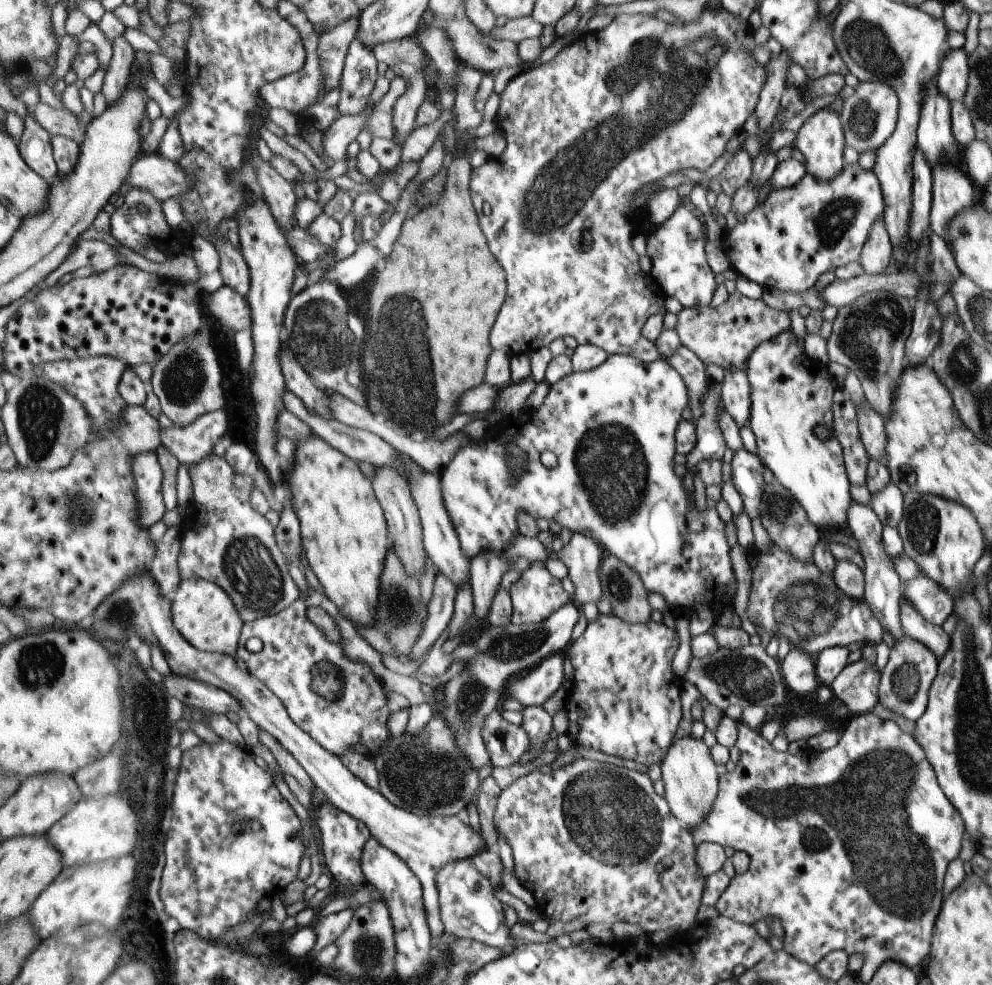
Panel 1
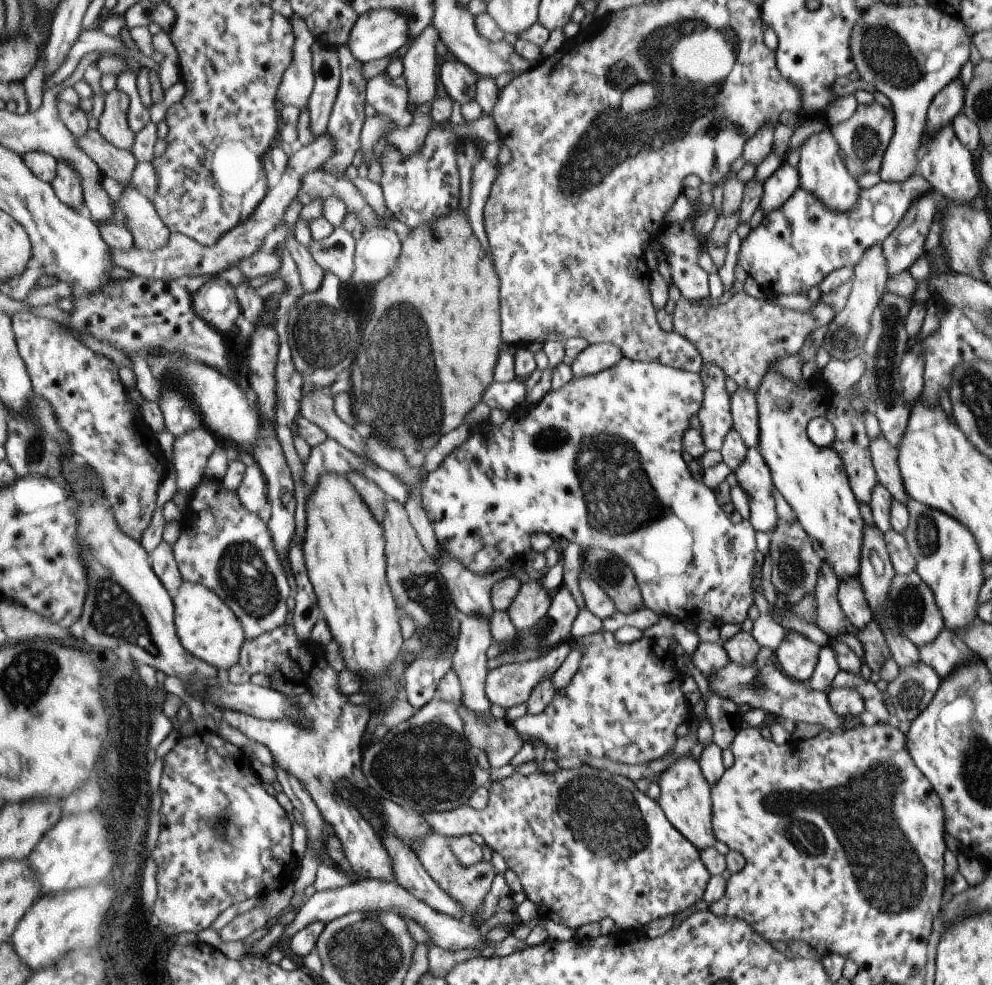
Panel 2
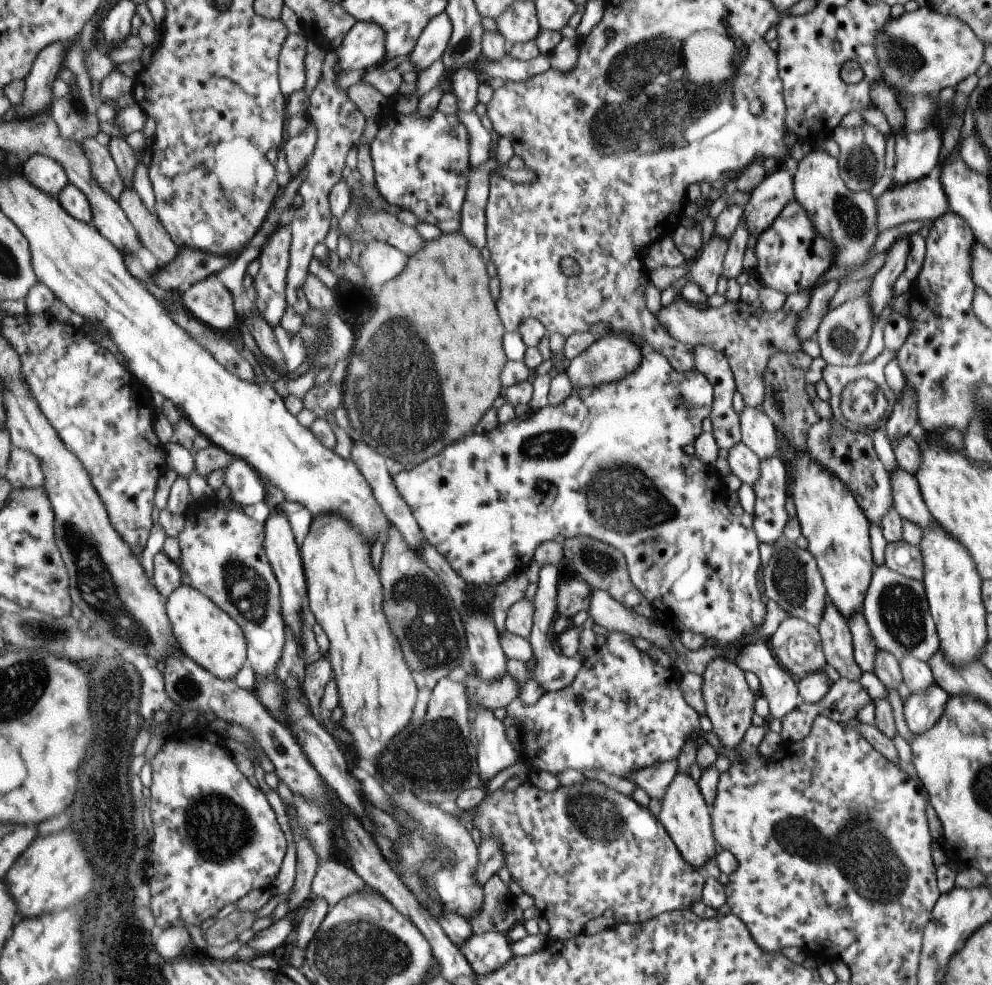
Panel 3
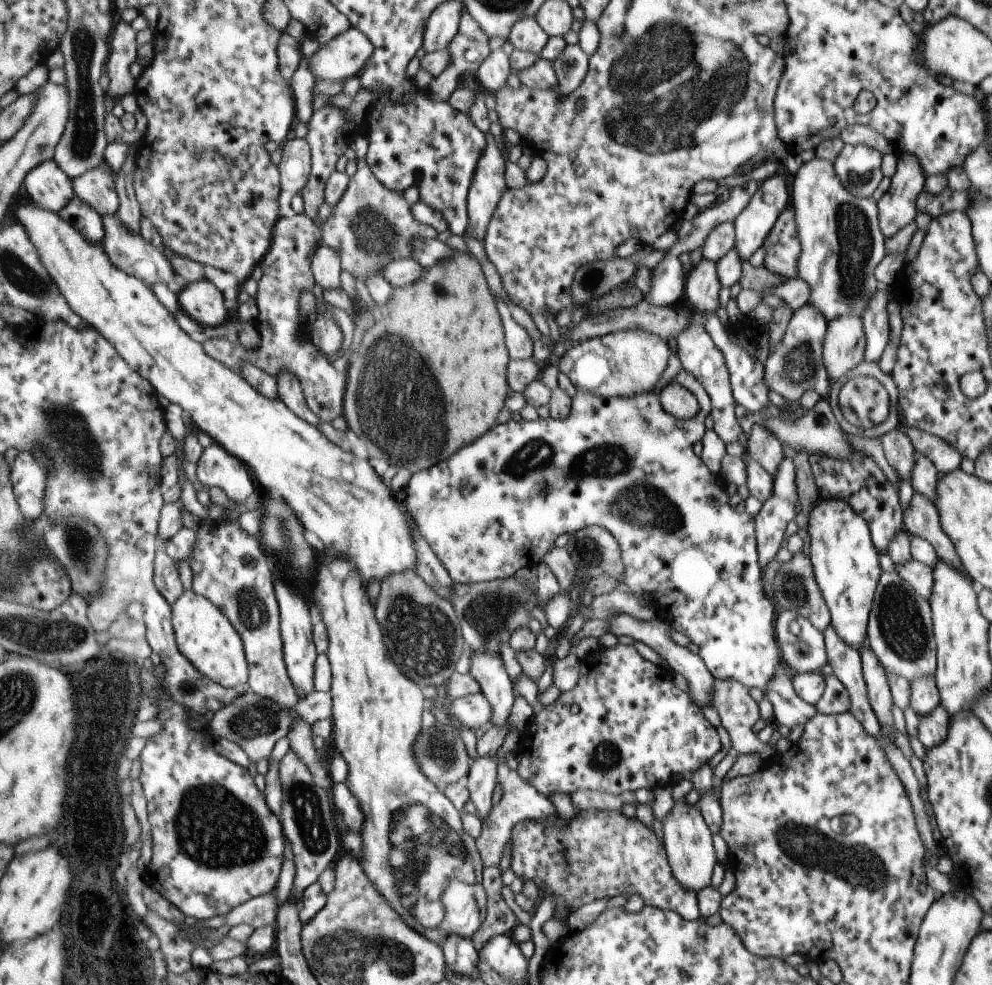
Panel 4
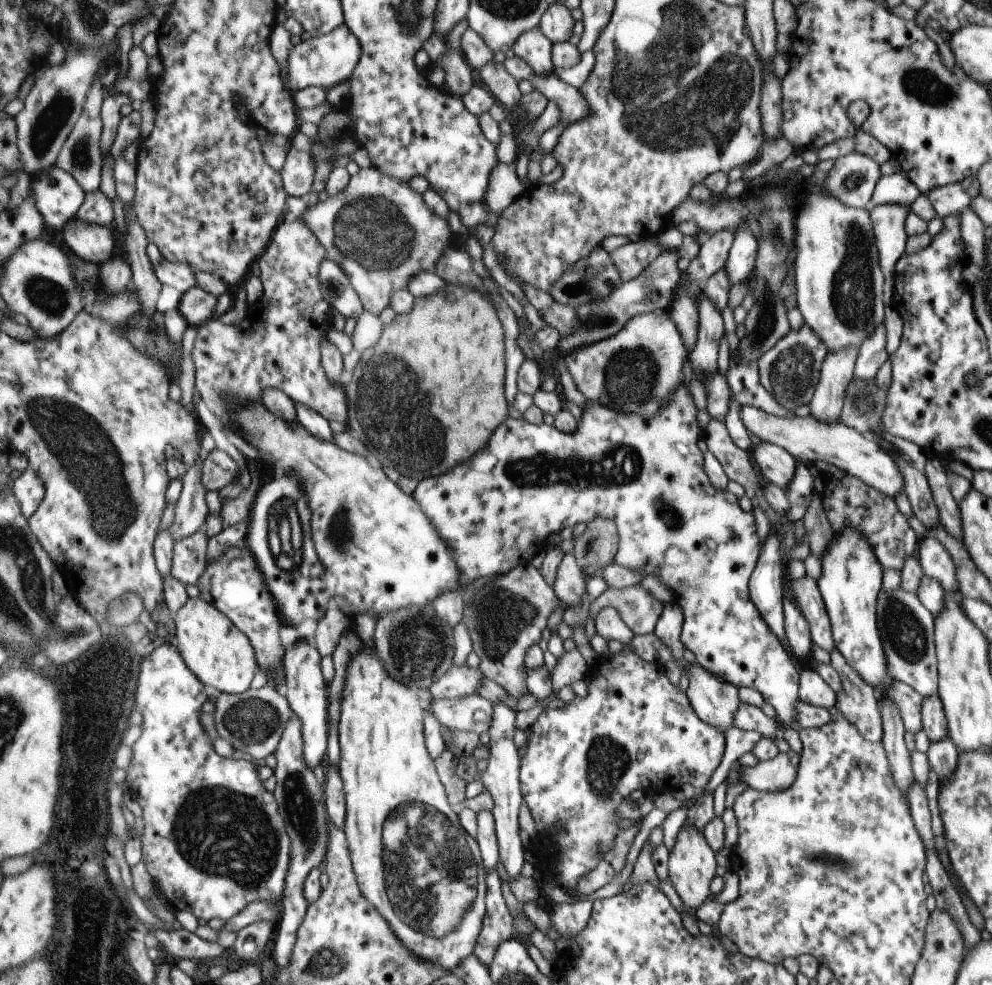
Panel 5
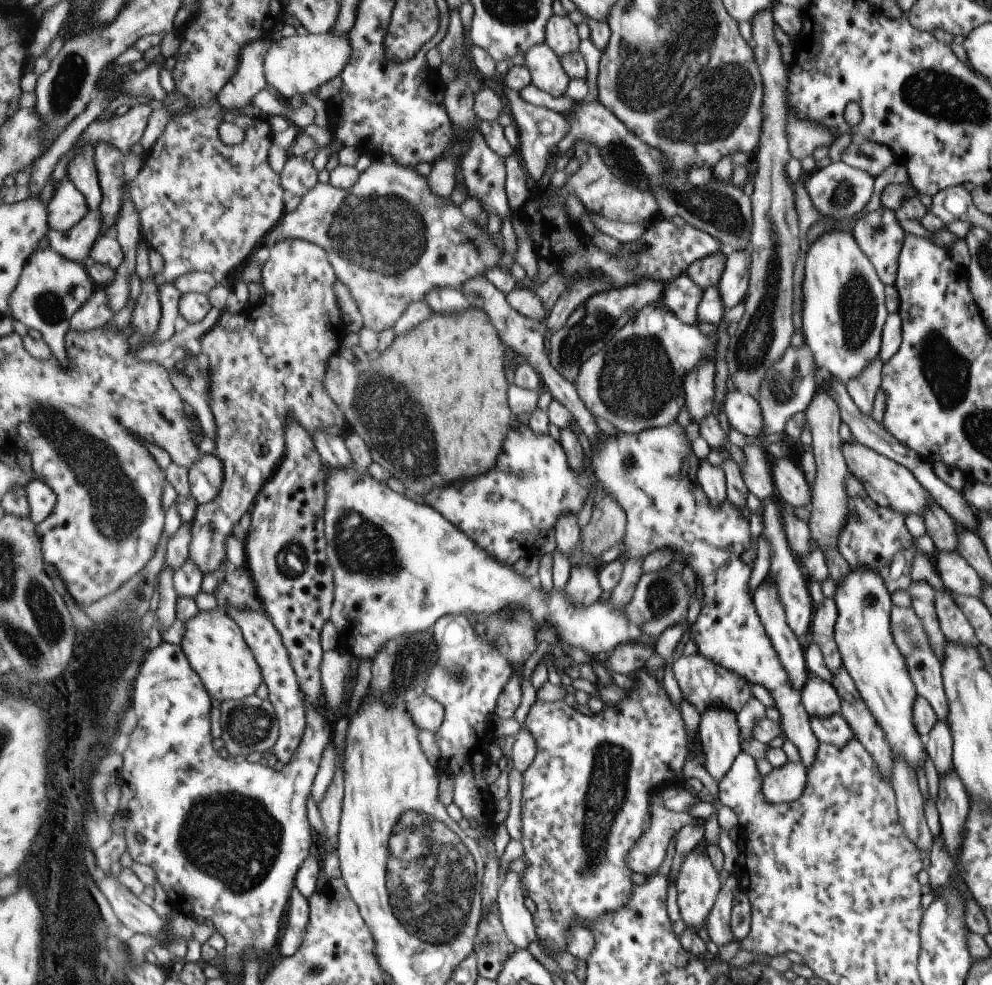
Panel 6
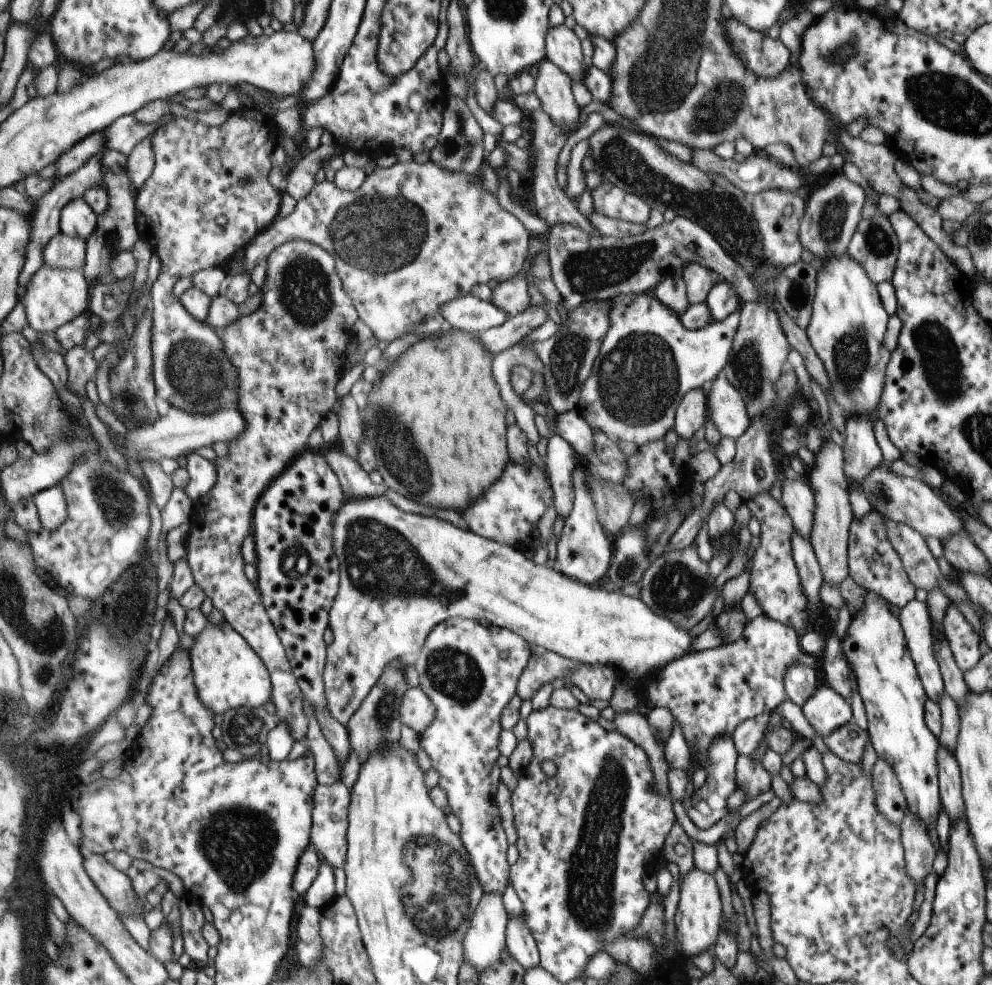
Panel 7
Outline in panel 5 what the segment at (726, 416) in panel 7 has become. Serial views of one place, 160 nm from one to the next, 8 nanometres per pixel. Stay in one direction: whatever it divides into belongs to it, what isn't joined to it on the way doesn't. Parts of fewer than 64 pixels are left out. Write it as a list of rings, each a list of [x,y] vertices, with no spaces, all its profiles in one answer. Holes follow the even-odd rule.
[[[740,407],[739,416],[743,426],[757,436],[763,443],[773,443],[786,450],[797,462],[806,463],[823,461],[839,468],[843,472],[862,480],[881,494],[893,497],[902,491],[903,481],[895,461],[882,446],[863,438],[856,430],[835,421],[828,423],[807,416],[777,416],[766,413],[757,407]]]

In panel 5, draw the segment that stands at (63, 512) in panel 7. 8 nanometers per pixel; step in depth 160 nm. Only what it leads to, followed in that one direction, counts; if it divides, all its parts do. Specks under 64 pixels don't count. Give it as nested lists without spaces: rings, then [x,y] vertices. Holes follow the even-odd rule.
[[[29,467],[13,481],[12,490],[22,506],[22,513],[28,519],[38,512],[46,498],[46,483],[38,475],[38,471]]]

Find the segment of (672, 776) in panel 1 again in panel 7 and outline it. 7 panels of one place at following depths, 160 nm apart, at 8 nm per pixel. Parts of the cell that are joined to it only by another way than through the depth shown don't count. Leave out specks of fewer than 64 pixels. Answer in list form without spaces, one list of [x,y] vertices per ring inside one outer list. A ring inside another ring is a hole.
[[[693,866],[680,883],[674,916],[674,936],[682,948],[680,954],[687,958],[697,957],[699,953],[706,952],[707,948],[712,947],[723,922],[721,914],[718,888],[713,875]]]

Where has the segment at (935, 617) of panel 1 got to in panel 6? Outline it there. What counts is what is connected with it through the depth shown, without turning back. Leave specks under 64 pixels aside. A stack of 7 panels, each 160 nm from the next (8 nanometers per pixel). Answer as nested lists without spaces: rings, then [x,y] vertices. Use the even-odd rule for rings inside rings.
[[[891,605],[888,617],[892,641],[902,654],[916,694],[922,696],[929,703],[937,719],[944,721],[948,708],[940,677],[941,662],[930,647],[919,617],[911,607],[893,605]]]

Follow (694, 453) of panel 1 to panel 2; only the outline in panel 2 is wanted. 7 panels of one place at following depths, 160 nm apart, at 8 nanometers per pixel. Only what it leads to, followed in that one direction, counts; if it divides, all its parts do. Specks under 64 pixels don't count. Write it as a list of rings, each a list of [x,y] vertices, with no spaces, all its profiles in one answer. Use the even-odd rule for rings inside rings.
[[[703,365],[698,372],[703,382],[703,402],[696,414],[699,420],[699,429],[704,450],[720,450],[723,437],[732,428],[732,418],[729,412],[729,395],[725,391],[724,372],[717,365]]]

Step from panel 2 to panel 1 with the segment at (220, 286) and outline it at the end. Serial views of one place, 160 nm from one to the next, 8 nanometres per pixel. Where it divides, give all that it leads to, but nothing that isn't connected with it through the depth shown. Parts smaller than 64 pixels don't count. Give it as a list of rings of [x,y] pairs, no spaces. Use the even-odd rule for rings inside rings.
[[[224,284],[219,290],[204,297],[205,314],[219,324],[225,323],[232,331],[251,329],[252,306],[248,297],[234,287]]]

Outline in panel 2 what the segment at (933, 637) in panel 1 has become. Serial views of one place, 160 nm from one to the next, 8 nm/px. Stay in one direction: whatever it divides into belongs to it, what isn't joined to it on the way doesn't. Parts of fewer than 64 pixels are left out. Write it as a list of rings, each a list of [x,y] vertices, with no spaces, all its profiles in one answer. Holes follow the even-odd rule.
[[[943,627],[927,644],[918,646],[918,660],[930,666],[940,678],[945,678],[957,665],[970,661],[975,654],[951,630]]]

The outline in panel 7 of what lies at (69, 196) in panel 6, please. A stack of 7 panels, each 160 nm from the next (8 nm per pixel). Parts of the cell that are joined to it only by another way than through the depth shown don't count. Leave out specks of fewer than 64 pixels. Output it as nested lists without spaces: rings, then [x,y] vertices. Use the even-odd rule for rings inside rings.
[[[77,198],[63,208],[60,217],[60,231],[73,238],[83,238],[87,241],[95,234],[97,222],[99,222],[98,215],[93,208],[84,198]]]

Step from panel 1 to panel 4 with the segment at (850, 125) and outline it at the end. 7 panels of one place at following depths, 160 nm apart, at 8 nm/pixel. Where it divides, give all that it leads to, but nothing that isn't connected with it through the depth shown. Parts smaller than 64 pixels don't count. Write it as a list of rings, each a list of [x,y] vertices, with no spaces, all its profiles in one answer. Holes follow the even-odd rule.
[[[844,144],[832,163],[841,186],[853,197],[871,197],[882,179],[882,154],[864,144]]]

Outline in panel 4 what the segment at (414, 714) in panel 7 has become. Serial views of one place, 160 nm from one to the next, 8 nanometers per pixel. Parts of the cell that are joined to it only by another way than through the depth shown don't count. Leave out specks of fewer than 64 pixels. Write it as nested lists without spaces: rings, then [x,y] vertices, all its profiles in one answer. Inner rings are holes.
[[[481,691],[450,700],[446,712],[472,731],[491,721],[494,713],[491,701]]]

